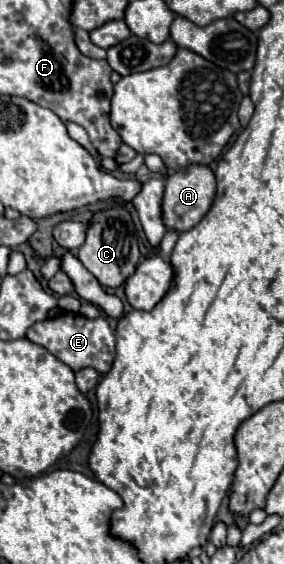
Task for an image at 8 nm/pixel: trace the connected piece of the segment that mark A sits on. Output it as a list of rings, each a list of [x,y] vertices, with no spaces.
[[[193,164],[175,172],[173,176],[167,178],[167,184],[165,184],[165,196],[163,196],[165,226],[177,232],[191,230],[209,212],[213,198],[215,198],[215,174],[209,166]]]

